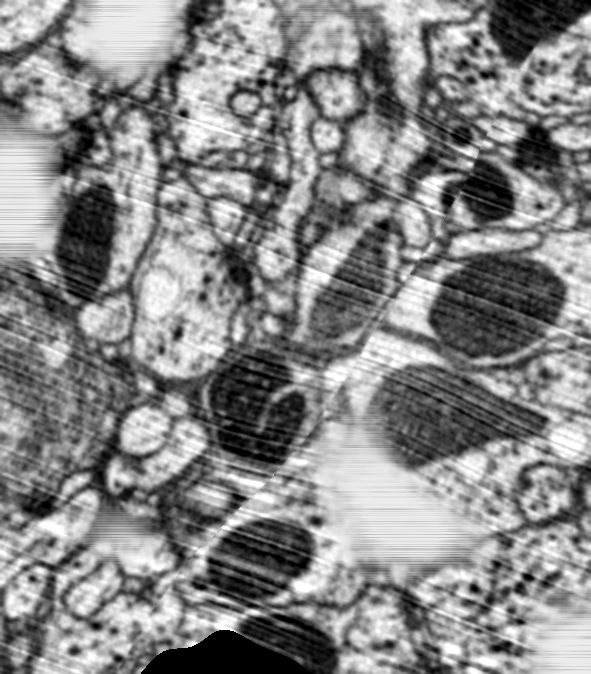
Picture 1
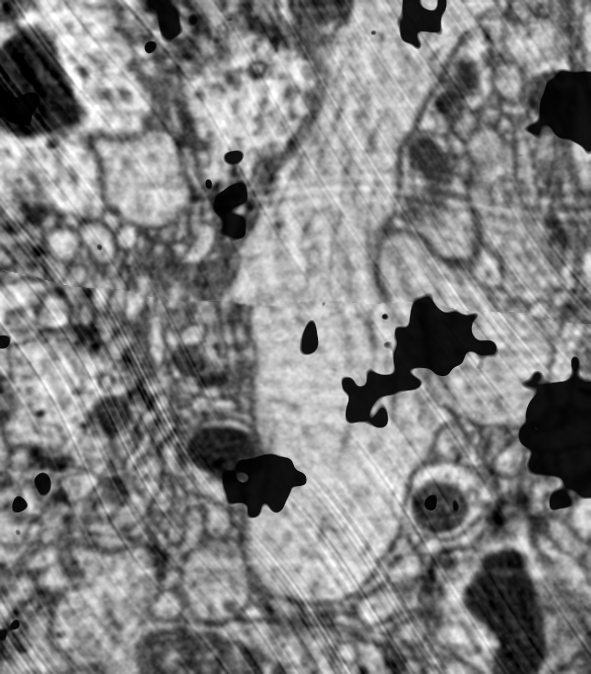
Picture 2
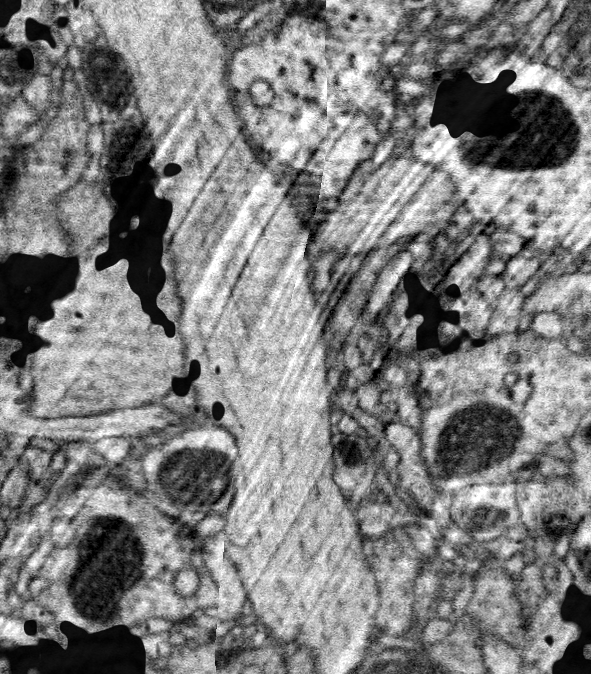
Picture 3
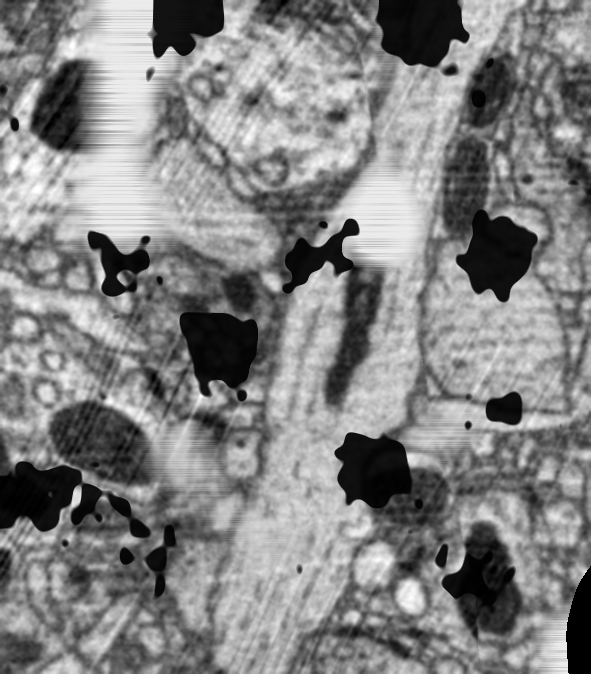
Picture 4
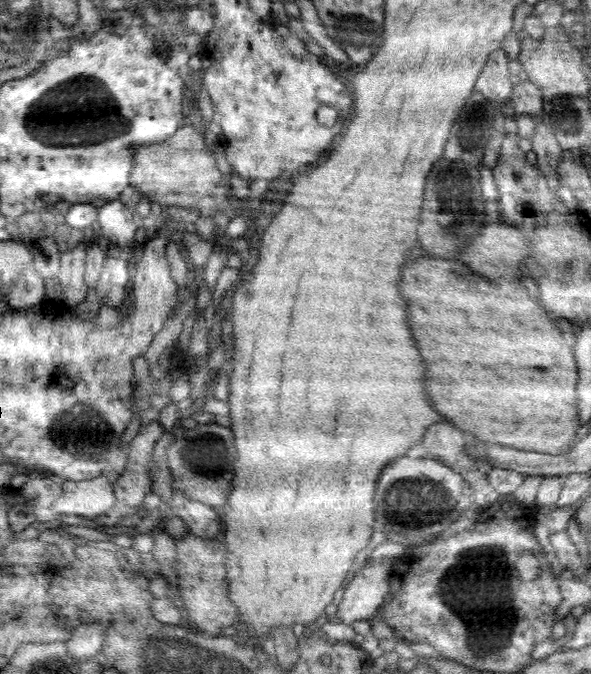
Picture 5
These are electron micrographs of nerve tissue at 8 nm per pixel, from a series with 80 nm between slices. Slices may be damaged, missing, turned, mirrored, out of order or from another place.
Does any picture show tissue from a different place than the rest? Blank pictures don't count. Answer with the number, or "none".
1

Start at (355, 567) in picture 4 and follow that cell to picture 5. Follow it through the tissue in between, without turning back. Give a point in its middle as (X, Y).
(363, 597)

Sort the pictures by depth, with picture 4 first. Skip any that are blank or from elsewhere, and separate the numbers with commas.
4, 3, 5, 2

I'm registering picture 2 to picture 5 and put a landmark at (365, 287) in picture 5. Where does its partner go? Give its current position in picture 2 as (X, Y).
(356, 273)

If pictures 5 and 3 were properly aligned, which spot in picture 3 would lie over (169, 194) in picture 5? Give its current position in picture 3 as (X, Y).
(424, 225)

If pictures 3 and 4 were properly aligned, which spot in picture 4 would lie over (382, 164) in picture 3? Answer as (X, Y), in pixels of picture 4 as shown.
(191, 148)

